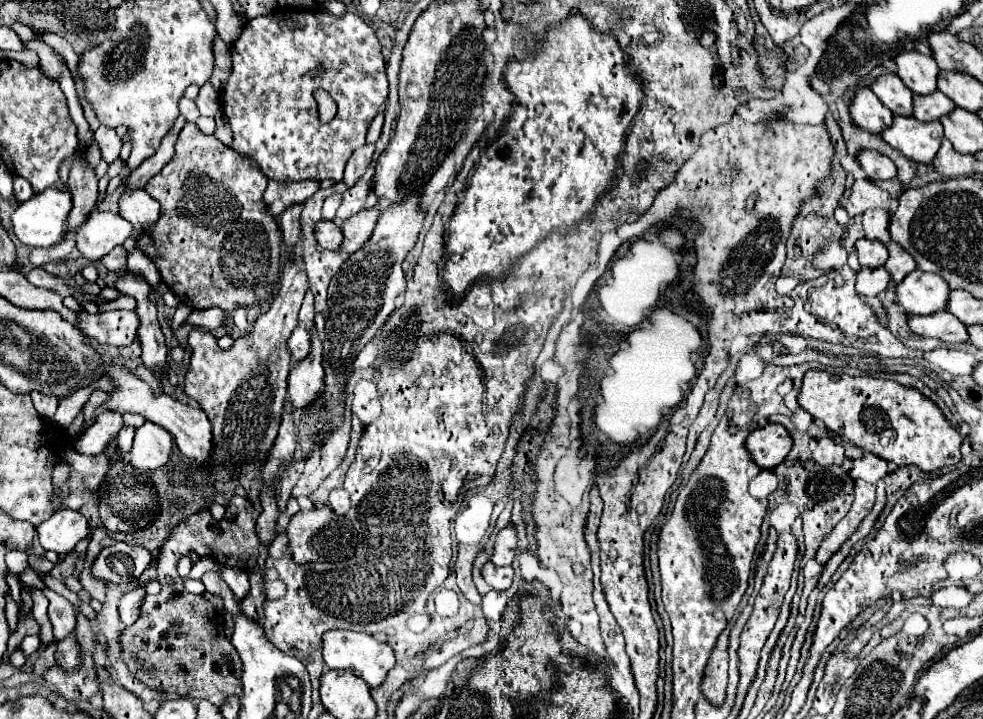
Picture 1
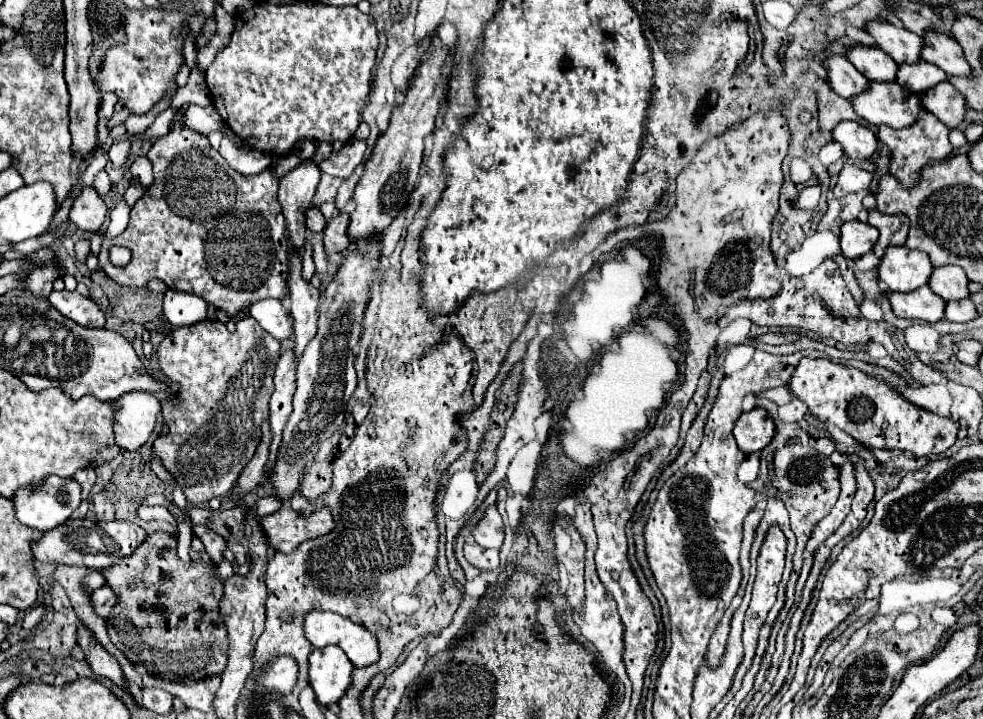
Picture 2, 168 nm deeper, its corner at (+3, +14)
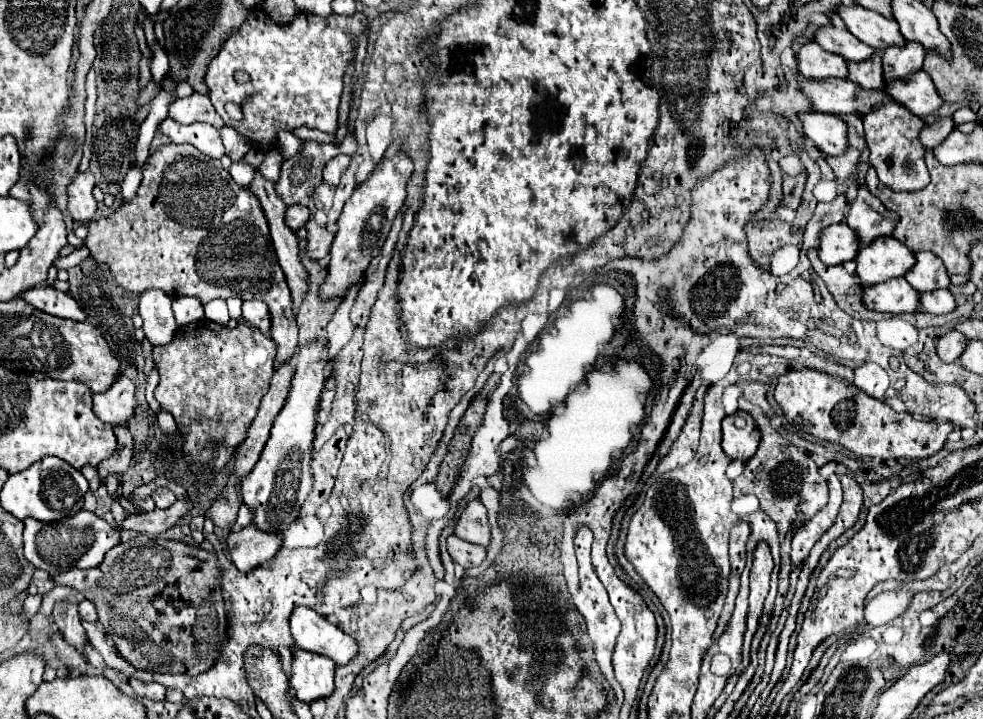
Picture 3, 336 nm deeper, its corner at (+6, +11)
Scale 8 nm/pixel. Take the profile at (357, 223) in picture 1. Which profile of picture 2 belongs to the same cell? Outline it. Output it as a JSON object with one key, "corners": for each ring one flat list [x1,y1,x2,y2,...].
{"corners":[[337,213,335,217,327,219,327,227,323,231,323,243,327,253,341,253,351,245,351,241,347,239,347,227,349,227,347,213]]}

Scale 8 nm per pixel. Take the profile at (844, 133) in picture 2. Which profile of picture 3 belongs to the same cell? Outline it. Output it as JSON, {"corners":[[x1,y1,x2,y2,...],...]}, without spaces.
{"corners":[[800,112,798,114,802,122,804,136,814,142,818,150,822,150,826,156,840,156,848,148,846,140,846,124,842,118,834,114,822,114,822,112]]}

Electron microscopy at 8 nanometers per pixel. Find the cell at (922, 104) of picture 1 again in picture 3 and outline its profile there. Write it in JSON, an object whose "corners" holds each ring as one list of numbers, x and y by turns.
{"corners":[[906,42,902,48,898,46,890,46,882,52,882,66,884,66,884,78,892,80,892,78,904,78,916,70,922,68,926,50,922,48,922,44,914,44,914,42]]}

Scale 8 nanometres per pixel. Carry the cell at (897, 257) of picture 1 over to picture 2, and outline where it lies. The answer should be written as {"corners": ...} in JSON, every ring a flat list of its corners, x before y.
{"corners":[[879,211,869,213,869,223,879,229,879,239,873,247,873,253,881,259,889,245,905,245,909,219,905,215,883,215]]}

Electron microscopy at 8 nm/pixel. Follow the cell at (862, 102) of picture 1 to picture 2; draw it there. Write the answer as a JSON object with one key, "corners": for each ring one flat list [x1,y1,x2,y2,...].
{"corners":[[831,55,825,63,823,63,827,77,829,77,829,85,831,89,849,99,857,93,861,93,861,89,869,89,869,81,863,77,863,73,859,73,847,57,839,57,839,55]]}

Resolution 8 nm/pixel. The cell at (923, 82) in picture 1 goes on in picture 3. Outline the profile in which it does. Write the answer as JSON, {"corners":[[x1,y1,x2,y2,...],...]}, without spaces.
{"corners":[[840,4,836,8,838,16,844,20,846,28,864,44,884,50,892,44,904,44,904,36,898,30,898,22,894,18,886,18,858,4,846,6]]}

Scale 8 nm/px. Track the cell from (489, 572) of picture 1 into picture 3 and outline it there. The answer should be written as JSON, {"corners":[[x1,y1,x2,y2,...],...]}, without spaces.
{"corners":[[450,534,446,538,446,548,448,548,448,554,452,556,454,564,460,564,462,568,472,568,472,566,480,566,482,560,486,558,486,548,478,546,478,544,470,544,470,542,464,542,462,538]]}

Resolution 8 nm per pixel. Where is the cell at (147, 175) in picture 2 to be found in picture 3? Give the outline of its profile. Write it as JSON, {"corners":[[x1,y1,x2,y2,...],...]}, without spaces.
{"corners":[[170,118,160,124,162,132,170,138,176,138,176,142,188,142,196,146,200,152,208,154,210,158,222,158,224,156,224,144,220,138,220,132,210,124,178,124]]}

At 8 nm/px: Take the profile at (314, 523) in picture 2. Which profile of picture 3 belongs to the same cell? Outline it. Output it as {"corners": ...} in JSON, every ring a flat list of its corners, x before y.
{"corners":[[246,526,238,532,230,532,226,544,232,564,242,572,250,572,252,568,268,562,280,550,282,536]]}

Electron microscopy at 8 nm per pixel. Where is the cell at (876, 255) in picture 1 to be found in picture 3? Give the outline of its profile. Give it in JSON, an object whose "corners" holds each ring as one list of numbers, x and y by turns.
{"corners":[[844,222,826,226,820,232,818,240,820,240,818,256,826,266,834,266,834,264,842,264,846,260,854,260,858,248,860,248,858,238,854,236,854,232]]}

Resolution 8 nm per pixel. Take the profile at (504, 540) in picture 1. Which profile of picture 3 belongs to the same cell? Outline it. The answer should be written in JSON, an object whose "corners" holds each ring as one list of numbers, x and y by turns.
{"corners":[[470,500,462,510,460,518,456,520,454,534,466,542,488,546,490,540,490,526,486,518,486,508,480,500]]}

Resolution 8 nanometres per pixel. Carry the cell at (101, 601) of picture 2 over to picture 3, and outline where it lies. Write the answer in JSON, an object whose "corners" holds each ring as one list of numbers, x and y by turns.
{"corners":[[84,600,80,602,80,618,86,620,86,622,94,622,98,616,96,616,96,608,90,600]]}

